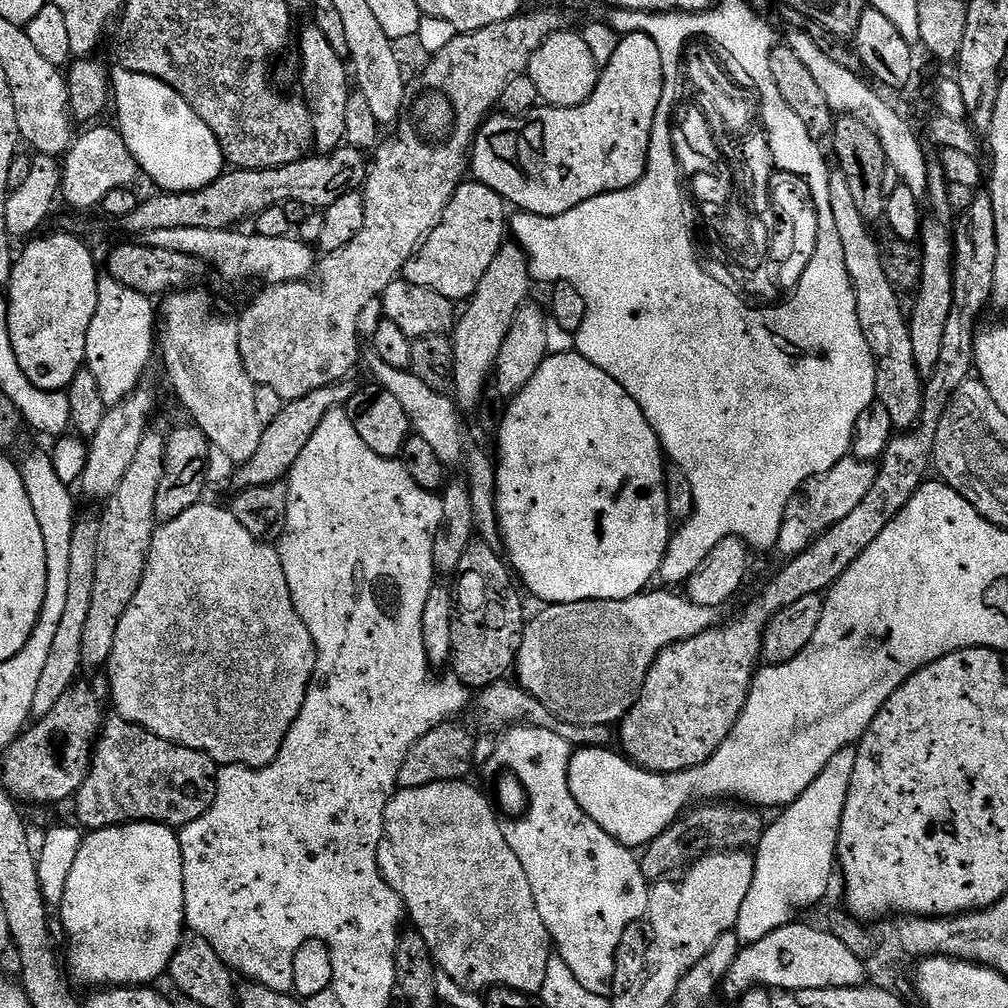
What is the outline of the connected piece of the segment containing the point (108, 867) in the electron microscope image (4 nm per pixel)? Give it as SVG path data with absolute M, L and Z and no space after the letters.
M119 824L113 828L103 828L97 832L89 831L87 835L80 841L80 849L78 850L78 858L74 858L74 866L70 866L70 878L66 878L66 894L62 898L62 902L58 906L58 920L62 925L63 935L68 935L68 960L66 956L66 968L70 973L71 979L77 980L80 984L89 984L92 990L107 990L109 988L139 988L141 986L152 986L157 982L156 979L161 975L162 977L167 973L170 962L174 958L174 954L178 950L180 940L186 934L186 925L184 922L184 907L186 906L186 898L184 897L184 879L182 878L182 846L180 845L180 837L171 828L167 828L165 824Z

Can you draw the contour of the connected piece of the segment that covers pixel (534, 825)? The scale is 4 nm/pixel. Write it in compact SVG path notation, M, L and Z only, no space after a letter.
M510 728L503 733L504 741L496 748L496 764L505 773L516 776L528 795L528 808L522 816L509 819L504 824L504 837L522 862L526 878L530 878L530 890L534 890L534 902L546 930L552 935L555 951L570 966L574 978L590 990L590 994L611 997L614 970L616 969L616 951L620 948L622 934L632 924L639 924L648 914L648 893L650 882L642 874L637 853L619 844L570 794L568 771L573 745L558 734L541 728Z

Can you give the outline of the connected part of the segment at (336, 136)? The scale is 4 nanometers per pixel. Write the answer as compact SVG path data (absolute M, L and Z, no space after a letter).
M308 26L300 32L300 88L314 126L314 148L317 153L329 154L345 143L346 102L350 95L350 68L345 57L339 56L326 42L322 30Z

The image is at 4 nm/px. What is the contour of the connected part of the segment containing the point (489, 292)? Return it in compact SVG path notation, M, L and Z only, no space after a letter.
M506 242L494 254L494 262L490 262L490 270L482 274L482 282L478 282L478 290L467 301L465 312L459 313L454 324L454 400L461 409L479 409L485 391L489 387L496 370L496 359L502 350L502 342L506 342L506 334L510 334L510 326L516 317L516 311L529 303L528 291L534 287L532 275L528 273L528 256L519 244Z

